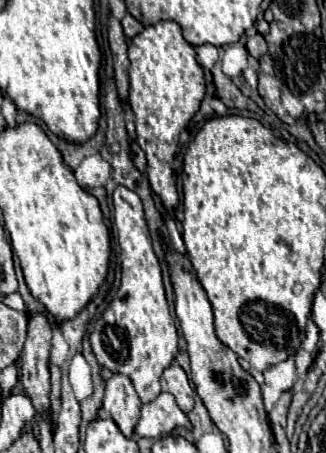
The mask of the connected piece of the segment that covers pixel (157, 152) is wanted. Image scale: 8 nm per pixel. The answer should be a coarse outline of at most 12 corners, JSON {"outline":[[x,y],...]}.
{"outline":[[176,21],[128,43],[130,107],[146,175],[174,215],[180,131],[204,69]]}

